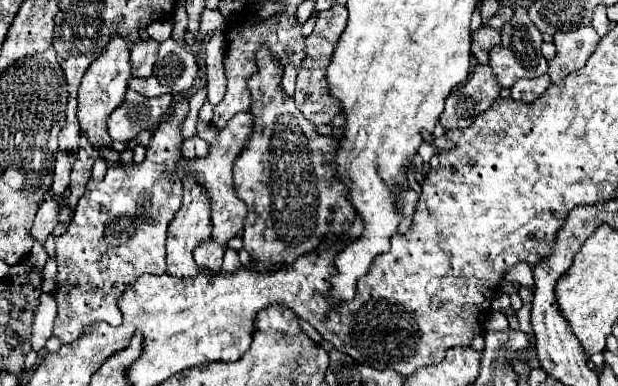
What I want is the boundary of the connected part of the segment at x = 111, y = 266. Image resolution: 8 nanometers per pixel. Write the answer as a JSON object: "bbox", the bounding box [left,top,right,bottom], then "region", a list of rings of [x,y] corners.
{"bbox":[52,99,188,343],"region":[[[180,99],[174,103],[172,115],[160,125],[154,133],[150,145],[146,147],[146,159],[142,165],[124,165],[124,167],[108,167],[104,181],[88,181],[84,195],[76,205],[74,219],[68,231],[56,237],[56,261],[58,275],[54,279],[56,287],[52,291],[58,303],[58,315],[54,323],[54,335],[62,343],[72,343],[82,335],[86,327],[98,321],[106,321],[110,325],[122,323],[122,313],[116,305],[124,289],[140,275],[164,275],[166,273],[166,229],[174,219],[176,211],[182,203],[182,181],[176,175],[176,165],[182,159],[180,145],[180,125],[188,113],[188,99]]]}

